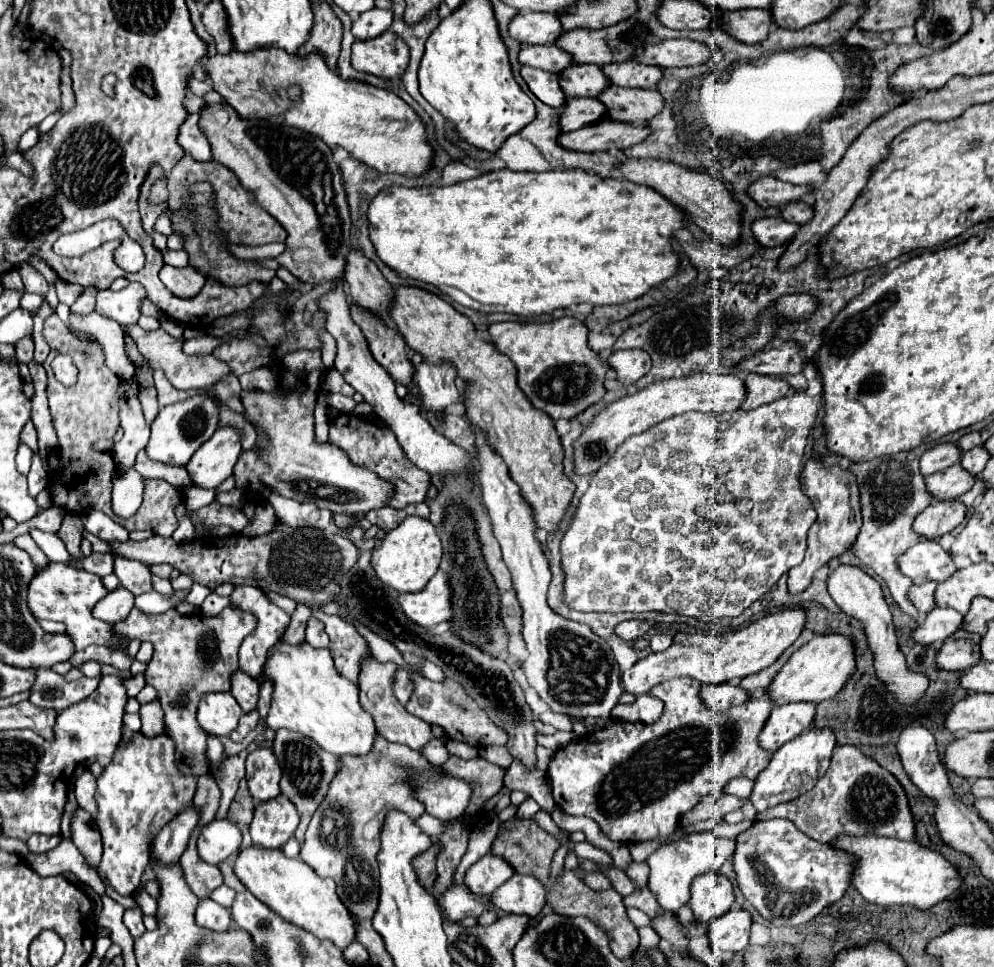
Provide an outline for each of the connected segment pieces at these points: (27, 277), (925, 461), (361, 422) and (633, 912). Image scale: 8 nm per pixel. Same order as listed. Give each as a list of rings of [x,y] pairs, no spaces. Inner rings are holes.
[[[22,263],[22,265],[18,267],[18,273],[20,273],[22,281],[24,281],[26,291],[46,295],[46,291],[48,291],[48,281],[46,281],[46,279],[44,279],[44,277],[42,277],[42,275],[32,267],[32,265]]]
[[[938,443],[920,457],[920,471],[924,475],[944,471],[950,465],[960,463],[960,457],[962,457],[962,451],[956,443]]]
[[[338,415],[330,421],[328,441],[344,449],[348,457],[356,461],[356,465],[372,469],[374,473],[378,473],[380,479],[392,481],[398,487],[398,495],[396,501],[392,501],[392,507],[402,509],[410,503],[420,503],[426,499],[426,493],[432,485],[430,475],[404,461],[404,453],[400,453],[400,445],[396,445],[396,439],[392,437],[392,433],[388,433],[388,429],[378,429],[378,425],[370,423],[370,419],[360,419],[356,415]]]
[[[626,907],[626,913],[628,913],[628,917],[630,917],[630,921],[632,921],[632,925],[634,925],[636,929],[650,925],[650,917],[648,917],[644,911],[640,911],[640,909],[636,909],[636,907]]]

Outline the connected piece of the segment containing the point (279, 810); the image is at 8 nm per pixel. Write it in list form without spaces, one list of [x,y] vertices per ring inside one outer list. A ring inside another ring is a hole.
[[[278,795],[254,809],[250,835],[254,845],[264,849],[280,849],[296,831],[298,813],[286,795]]]

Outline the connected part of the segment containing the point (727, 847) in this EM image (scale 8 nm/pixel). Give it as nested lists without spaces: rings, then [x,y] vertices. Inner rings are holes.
[[[704,831],[704,833],[690,833],[688,837],[664,845],[660,849],[656,849],[650,857],[648,857],[648,865],[650,865],[650,877],[648,877],[648,887],[658,895],[658,901],[662,907],[666,909],[680,909],[688,899],[690,899],[690,885],[694,881],[694,877],[714,869],[718,871],[726,859],[730,859],[734,855],[734,839],[720,839],[714,837],[712,831]]]

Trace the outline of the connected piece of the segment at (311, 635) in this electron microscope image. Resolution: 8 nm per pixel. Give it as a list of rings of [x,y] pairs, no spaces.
[[[310,617],[308,629],[306,629],[306,643],[312,647],[328,647],[328,635],[324,633],[324,625]]]

